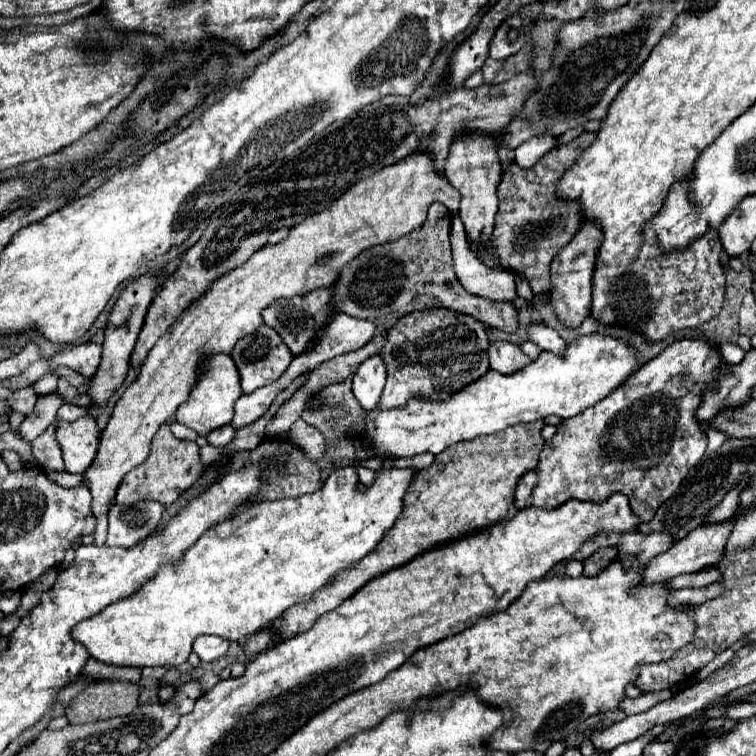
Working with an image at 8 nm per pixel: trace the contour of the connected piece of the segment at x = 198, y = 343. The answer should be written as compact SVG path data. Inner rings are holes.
M408 155L408 159L360 179L328 209L292 227L284 241L264 245L242 267L236 267L212 283L208 293L174 321L168 333L148 353L138 379L116 403L112 417L102 431L98 453L84 473L84 485L92 493L96 545L106 543L108 511L120 481L128 471L148 459L152 437L188 399L188 393L198 379L196 371L200 371L200 361L206 355L230 353L238 339L250 335L264 323L260 313L274 299L306 295L308 291L330 287L340 269L368 247L400 239L402 235L420 229L430 203L436 201L444 203L452 213L458 213L460 193L434 169L428 155ZM322 255L334 255L326 267L316 265L316 259Z

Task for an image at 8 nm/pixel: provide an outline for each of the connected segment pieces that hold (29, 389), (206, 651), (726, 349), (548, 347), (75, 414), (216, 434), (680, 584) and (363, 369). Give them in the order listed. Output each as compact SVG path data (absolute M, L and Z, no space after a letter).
M26 385L18 391L14 391L6 401L10 405L10 411L18 411L26 417L28 413L32 413L32 407L34 407L36 399L38 399L38 393L34 391L34 385Z
M200 635L194 639L192 651L202 659L202 661L216 661L222 655L226 655L230 641L220 639L220 637L210 637L210 635Z
M726 341L720 345L720 351L722 351L722 357L726 359L728 365L738 365L746 355L738 345L732 345L732 343L726 343Z
M532 321L532 323L528 323L526 333L528 333L528 339L530 339L534 345L538 345L540 349L544 349L544 351L554 351L554 353L558 355L558 353L562 353L562 349L564 349L564 341L562 341L562 337L558 335L558 331L552 329L552 327L548 327L546 323Z
M64 403L60 407L60 411L58 411L58 419L66 419L66 421L76 421L76 419L80 419L84 415L88 415L88 409L72 405L72 403Z
M230 425L218 427L216 431L210 431L210 433L206 435L206 439L208 439L208 443L210 443L212 447L224 447L224 445L228 445L228 443L234 439L234 429L232 429Z
M708 567L708 569L700 569L696 573L682 574L680 577L674 577L669 580L668 586L674 590L702 589L709 584L712 584L722 577L722 571L718 571L716 567Z
M372 355L368 357L354 373L352 379L352 391L358 399L358 403L368 411L372 407L376 407L382 389L386 383L386 371L384 371L384 361L380 359L380 355Z

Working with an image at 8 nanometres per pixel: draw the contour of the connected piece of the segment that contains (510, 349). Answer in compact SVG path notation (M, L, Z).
M494 341L488 347L488 361L490 361L490 369L496 369L508 375L528 365L530 359L518 349L518 345L508 343L508 341Z

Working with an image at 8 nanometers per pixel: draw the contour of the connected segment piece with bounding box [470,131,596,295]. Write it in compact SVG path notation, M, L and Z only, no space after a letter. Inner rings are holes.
M584 131L578 139L550 149L530 169L522 169L518 163L510 163L498 185L500 209L496 213L492 245L486 247L484 243L470 243L474 255L494 251L498 257L496 263L502 269L524 277L532 289L532 295L550 293L550 263L556 257L556 253L572 241L572 237L580 231L584 223L584 211L580 203L562 199L556 193L556 185L568 171L568 167L572 167L572 163L582 155L584 149L590 147L594 139L596 133Z

